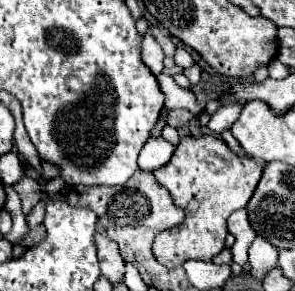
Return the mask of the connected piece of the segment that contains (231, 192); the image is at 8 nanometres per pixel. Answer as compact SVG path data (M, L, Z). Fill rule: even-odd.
M183 136L177 144L171 160L163 166L153 170L157 184L169 190L177 208L185 212L185 220L181 226L165 230L157 234L153 242L153 256L165 268L177 268L187 260L203 260L211 262L225 248L227 218L231 212L245 208L249 198L255 192L255 186L263 174L263 162L255 158L239 158L235 156L227 144L213 136Z

